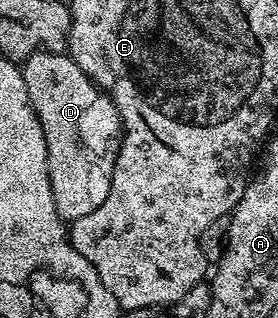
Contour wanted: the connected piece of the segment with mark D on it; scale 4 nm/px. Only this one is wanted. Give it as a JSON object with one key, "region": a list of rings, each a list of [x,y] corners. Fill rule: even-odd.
{"region":[[[47,48],[37,50],[22,63],[26,92],[46,136],[50,192],[54,192],[56,214],[65,223],[90,216],[106,196],[116,163],[117,139],[121,137],[120,117],[107,94],[74,64],[67,53]]]}

